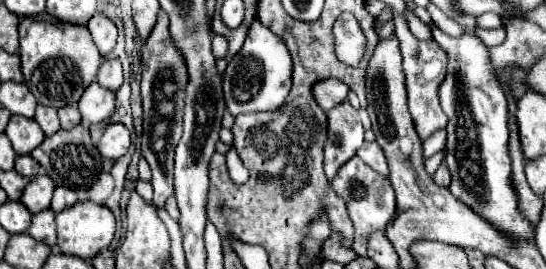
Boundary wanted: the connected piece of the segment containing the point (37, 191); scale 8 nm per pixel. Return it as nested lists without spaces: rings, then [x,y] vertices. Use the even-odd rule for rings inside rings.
[[[43,171],[39,175],[35,175],[31,179],[31,183],[25,187],[23,191],[23,205],[31,211],[31,213],[37,213],[37,211],[45,211],[49,209],[49,203],[51,203],[51,195],[53,195],[53,181],[49,179],[49,175],[45,175]]]

